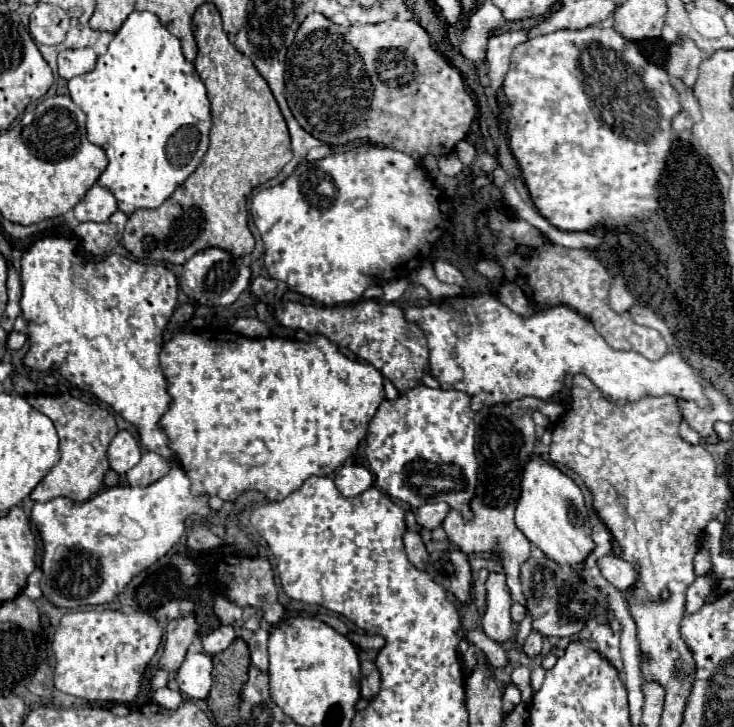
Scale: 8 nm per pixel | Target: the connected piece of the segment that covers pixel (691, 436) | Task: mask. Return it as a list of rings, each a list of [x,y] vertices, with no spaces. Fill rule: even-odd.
[[[686,420],[680,422],[680,436],[682,436],[686,442],[690,442],[690,444],[698,444],[698,442],[700,442],[700,434],[698,434],[696,430],[692,430]]]

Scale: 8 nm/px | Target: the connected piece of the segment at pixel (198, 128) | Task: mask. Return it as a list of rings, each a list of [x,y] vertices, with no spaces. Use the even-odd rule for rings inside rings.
[[[132,12],[114,34],[106,54],[96,58],[94,70],[68,80],[68,90],[70,98],[86,114],[88,140],[106,148],[108,166],[98,184],[114,194],[118,210],[126,214],[138,208],[158,208],[198,168],[208,150],[212,118],[206,88],[194,64],[184,58],[180,40],[168,32],[154,12]]]

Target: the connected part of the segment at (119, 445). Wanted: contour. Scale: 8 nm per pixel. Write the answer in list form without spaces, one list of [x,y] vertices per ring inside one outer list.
[[[120,430],[108,446],[110,466],[120,476],[124,476],[132,466],[136,466],[140,462],[140,456],[142,456],[142,450],[138,446],[138,440],[128,430]]]

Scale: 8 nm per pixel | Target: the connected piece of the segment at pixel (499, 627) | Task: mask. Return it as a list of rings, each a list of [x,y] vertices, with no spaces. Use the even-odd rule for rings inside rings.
[[[490,572],[486,580],[486,614],[482,616],[482,628],[494,642],[504,642],[514,636],[510,618],[510,588],[506,586],[504,572]]]

